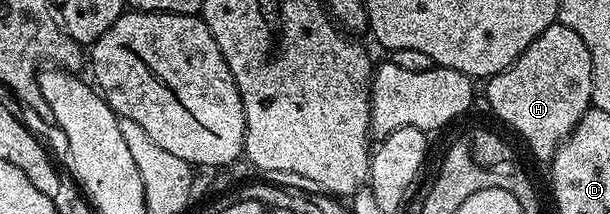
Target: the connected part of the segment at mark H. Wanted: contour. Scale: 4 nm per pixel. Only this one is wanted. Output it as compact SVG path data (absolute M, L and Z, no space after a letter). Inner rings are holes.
M558 22L551 24L503 72L486 81L485 95L494 118L504 120L543 162L550 161L575 123L592 107L593 58L585 38Z

